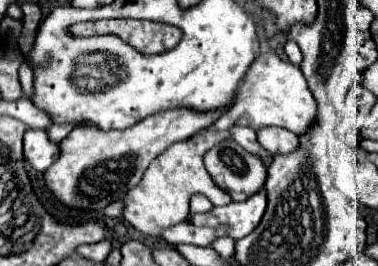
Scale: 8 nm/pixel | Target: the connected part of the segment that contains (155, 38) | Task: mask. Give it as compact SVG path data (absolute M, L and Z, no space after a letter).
M94 20L80 22L70 28L72 36L90 38L114 34L120 40L128 42L140 54L162 54L178 44L182 32L168 24L158 24L150 20Z

